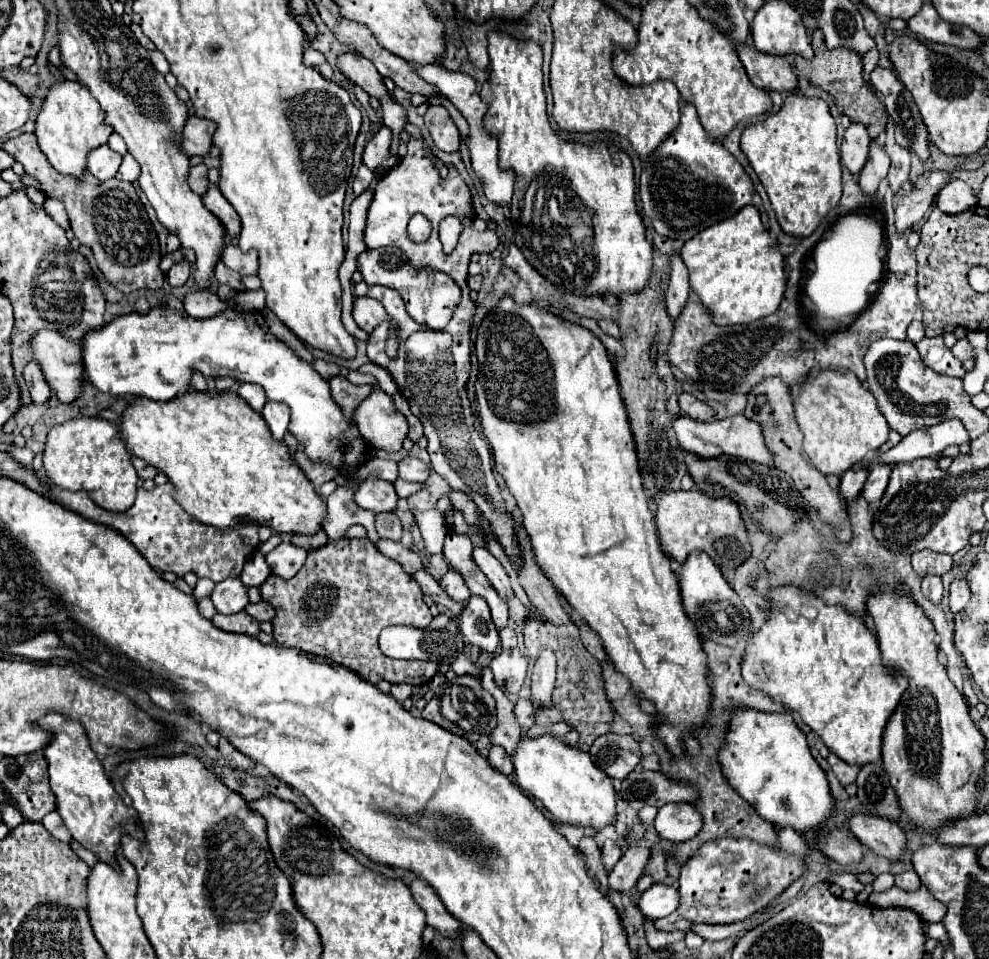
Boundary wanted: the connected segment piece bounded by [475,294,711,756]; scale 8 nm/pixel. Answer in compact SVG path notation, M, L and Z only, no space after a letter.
M509 294L503 296L497 306L483 318L483 322L477 326L477 336L475 336L475 354L479 362L479 374L475 382L475 398L479 406L479 420L483 434L487 436L491 448L493 448L493 458L495 458L495 468L503 476L509 492L515 496L519 510L523 512L523 526L529 534L531 546L535 560L539 568L545 570L557 592L561 592L567 602L573 606L573 610L599 634L603 640L605 652L609 656L609 662L631 680L631 688L641 696L651 702L655 702L655 712L657 712L657 734L659 738L667 744L669 752L673 756L683 754L683 740L691 736L703 724L703 718L709 710L711 702L711 688L707 680L707 658L705 652L701 650L701 642L697 636L697 630L693 622L685 616L683 604L681 604L681 594L679 594L679 580L669 568L669 558L663 554L659 538L657 538L657 528L655 528L655 516L649 510L647 496L643 492L641 476L639 476L639 464L637 464L637 454L635 454L635 442L631 436L629 420L625 406L621 402L621 392L619 392L619 382L613 370L613 362L605 350L605 346L583 326L573 324L569 320L563 320L561 316L549 312L543 306L537 304L517 304Z

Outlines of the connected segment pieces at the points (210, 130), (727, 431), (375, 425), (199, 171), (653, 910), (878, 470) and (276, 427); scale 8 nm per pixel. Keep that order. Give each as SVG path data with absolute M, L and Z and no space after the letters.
M189 118L187 124L185 124L185 130L183 130L183 150L189 154L189 156L205 156L211 152L211 146L213 146L213 134L215 134L215 122L209 122L209 120L203 120L203 118Z
M679 416L673 420L673 428L677 432L677 440L681 448L701 458L717 458L721 454L727 454L727 456L739 456L745 460L765 464L769 468L775 466L773 456L763 442L759 424L755 424L753 420L747 420L745 416L729 416L725 420L713 420L713 422L697 422L697 420L691 420L689 416Z
M373 390L365 402L357 406L353 422L375 450L385 452L401 450L409 432L405 416L395 412L391 396L383 390Z
M199 164L199 166L193 166L191 168L191 174L189 174L189 186L195 194L203 196L205 190L209 188L209 178L207 178L207 172L209 168L205 164Z
M657 882L647 892L643 892L643 898L639 898L639 908L647 918L663 918L675 912L679 906L679 890L671 884Z
M873 466L871 472L869 472L869 478L863 486L863 492L861 496L871 502L871 504L877 504L887 488L887 482L889 482L889 474L891 474L893 466Z
M269 400L265 406L263 406L263 418L267 420L269 428L271 428L271 434L275 440L283 440L283 434L287 430L287 424L289 424L289 414L291 410L283 404L283 402L273 402Z

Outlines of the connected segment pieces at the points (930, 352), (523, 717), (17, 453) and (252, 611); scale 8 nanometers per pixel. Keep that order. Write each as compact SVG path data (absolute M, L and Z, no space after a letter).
M943 334L935 336L935 338L923 338L919 340L917 344L917 350L921 354L921 360L937 370L939 374L945 374L945 376L955 376L955 378L963 378L965 374L965 368L961 364L961 360L957 360L951 350L945 346L943 342Z
M517 700L515 704L515 716L519 720L521 730L529 730L535 724L535 706L531 700Z
M11 446L11 448L9 448L9 454L11 454L17 462L21 462L23 466L31 466L33 452L31 452L29 448L17 448L17 446Z
M259 602L259 604L249 604L247 608L245 608L245 612L249 614L249 616L253 616L255 620L259 620L259 622L271 622L273 618L275 618L275 610L273 610L273 606L269 606L269 602Z

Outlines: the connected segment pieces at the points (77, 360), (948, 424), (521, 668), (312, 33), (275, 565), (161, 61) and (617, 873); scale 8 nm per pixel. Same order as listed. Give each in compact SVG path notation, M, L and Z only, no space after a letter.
M41 330L33 336L31 348L51 390L63 404L71 404L83 392L81 346L55 330Z
M949 418L937 426L911 432L889 452L879 454L879 462L887 462L887 464L911 462L917 458L927 458L927 456L939 454L947 446L951 446L951 444L959 446L963 442L969 442L965 426L957 418L953 418L953 420Z
M519 648L501 650L491 662L491 670L495 676L495 684L505 694L513 696L523 686L525 672L527 672L527 656Z
M295 16L295 20L301 24L301 28L303 28L303 32L305 32L305 36L309 40L317 36L317 26L315 26L315 22L313 22L311 16Z
M283 540L275 550L271 550L267 556L267 564L269 564L269 570L271 574L279 576L279 578L293 578L301 566L305 564L305 558L307 558L307 552L303 548L297 548L293 546L291 542Z
M159 50L149 52L149 56L151 56L151 62L153 62L153 66L155 66L157 71L161 72L163 75L169 73L169 64L165 56L163 56Z
M629 844L621 860L609 872L609 886L617 892L629 892L641 878L647 862L651 858L651 848L647 844Z

